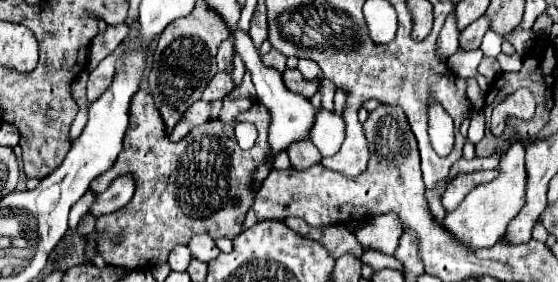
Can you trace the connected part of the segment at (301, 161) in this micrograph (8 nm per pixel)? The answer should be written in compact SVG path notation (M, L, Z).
M310 140L292 142L288 148L288 156L290 156L292 168L296 168L296 170L310 168L322 160L322 154L318 152L318 148Z

